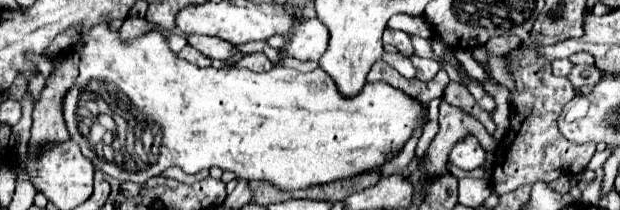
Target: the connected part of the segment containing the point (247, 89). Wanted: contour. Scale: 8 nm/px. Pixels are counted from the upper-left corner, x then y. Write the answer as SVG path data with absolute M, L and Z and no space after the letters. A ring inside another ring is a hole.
M102 22L84 32L76 46L80 54L80 76L72 90L68 90L68 98L64 98L66 126L70 138L80 144L82 154L98 170L118 182L146 182L152 176L160 176L170 166L178 166L186 174L198 174L218 166L234 172L238 178L272 182L280 190L298 190L334 182L336 178L352 178L352 174L362 174L372 166L384 164L390 154L396 156L412 136L412 130L418 128L424 110L420 102L412 102L412 98L400 94L400 90L392 90L386 82L366 84L356 98L342 98L336 84L322 68L304 74L286 66L274 66L270 72L262 74L248 68L198 68L196 64L180 60L168 48L166 36L158 30L150 30L134 40L122 40L118 32L112 32L108 24ZM110 84L124 92L142 114L156 114L152 122L160 126L162 142L152 164L144 164L140 158L142 152L138 158L130 158L124 150L116 152L108 144L102 144L102 138L92 138L90 116L94 106L86 106L86 102L96 102L100 90Z

